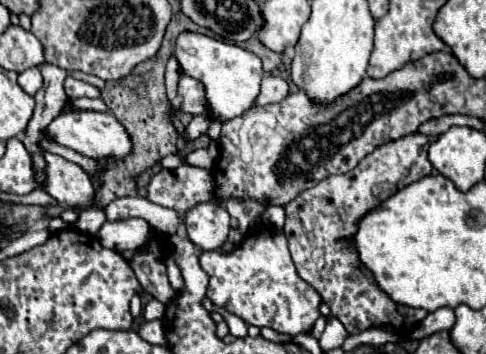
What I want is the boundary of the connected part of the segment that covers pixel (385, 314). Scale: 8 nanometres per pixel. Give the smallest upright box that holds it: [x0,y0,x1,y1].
[285,132,435,336]

